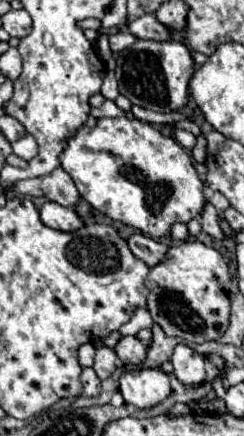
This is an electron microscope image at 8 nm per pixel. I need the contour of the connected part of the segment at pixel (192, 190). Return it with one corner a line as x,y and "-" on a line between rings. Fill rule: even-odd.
101,117
97,119
95,127
83,125
69,139
67,149
61,153
61,167
71,175
77,191
93,209
155,239
171,235
173,223
189,223
191,219
201,215
205,205
203,181
193,167
191,155
175,139
163,137
153,125
139,119

